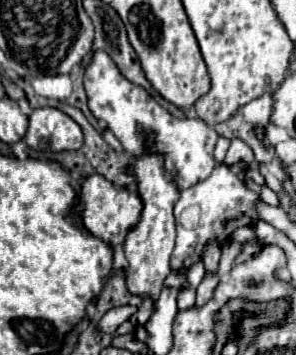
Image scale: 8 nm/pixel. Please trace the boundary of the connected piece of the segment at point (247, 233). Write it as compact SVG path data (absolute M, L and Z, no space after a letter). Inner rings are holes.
M239 227L239 229L235 229L231 235L233 235L231 239L235 239L235 241L241 243L241 245L245 245L245 243L249 243L249 241L255 241L255 235L253 235L251 227Z

